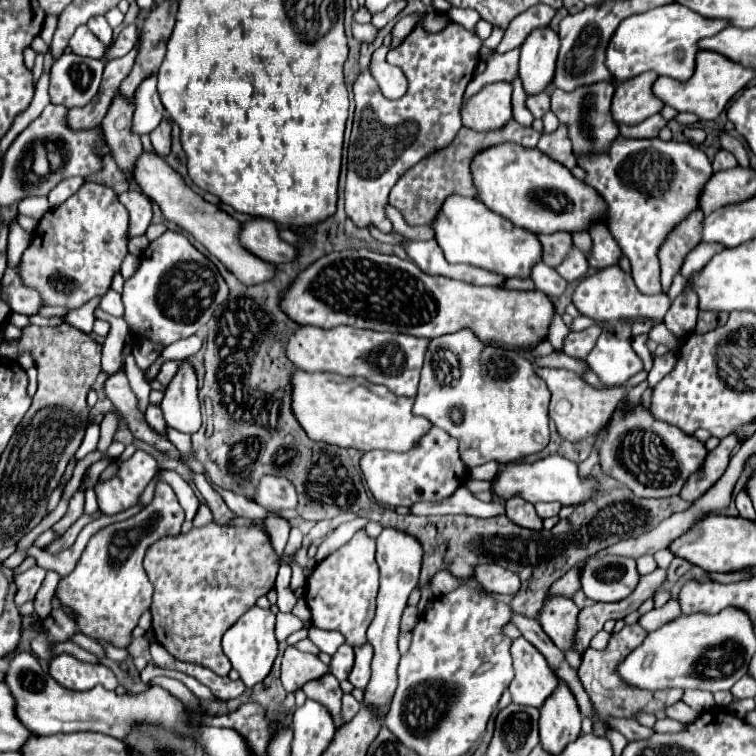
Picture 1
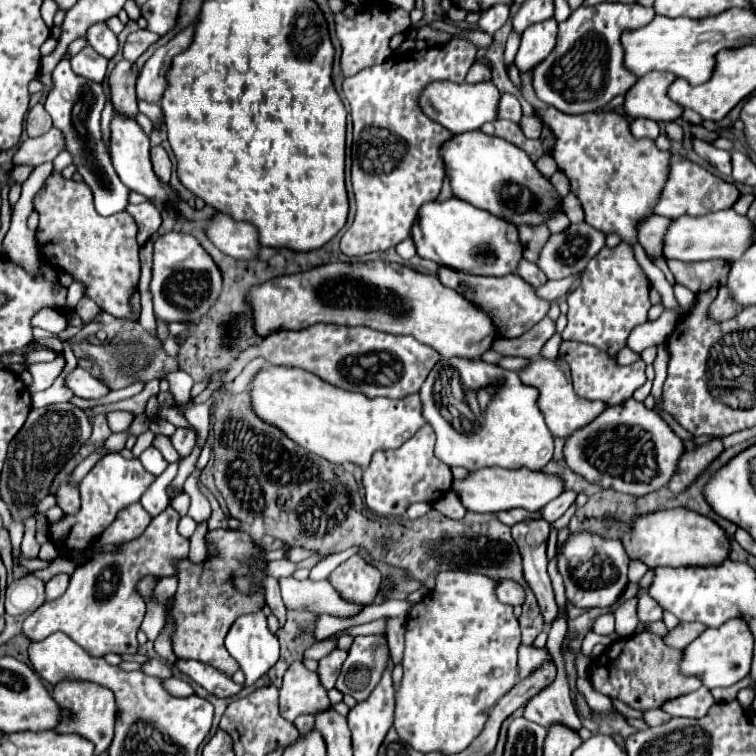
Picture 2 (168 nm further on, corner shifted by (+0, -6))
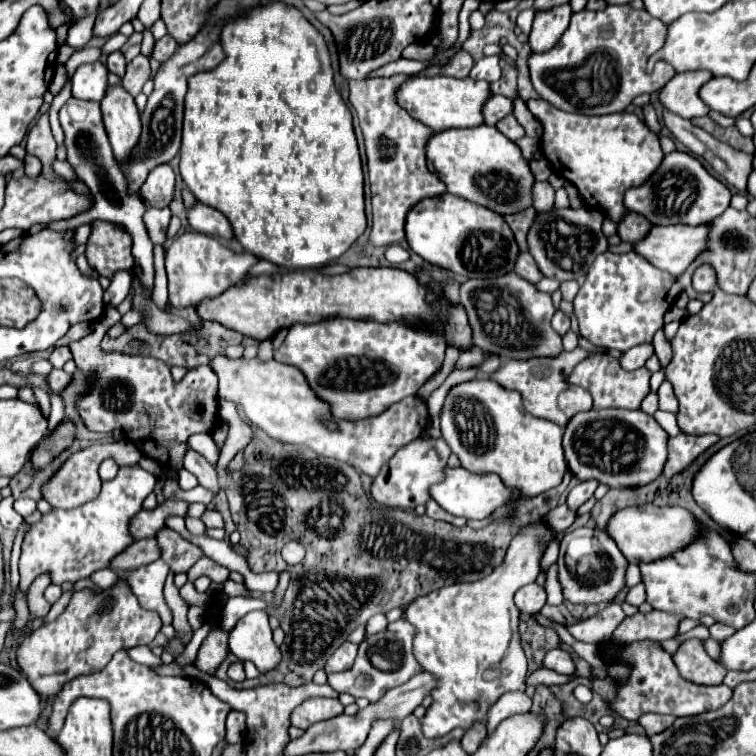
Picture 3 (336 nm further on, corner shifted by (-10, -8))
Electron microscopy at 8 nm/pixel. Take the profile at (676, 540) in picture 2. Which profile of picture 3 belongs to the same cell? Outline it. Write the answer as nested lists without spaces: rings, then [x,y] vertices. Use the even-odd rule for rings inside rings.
[[[640,505],[640,507],[626,507],[616,511],[608,523],[606,533],[614,543],[620,547],[622,555],[628,563],[646,563],[652,559],[662,559],[680,547],[692,543],[698,535],[698,519],[684,511],[682,507],[656,507],[656,505]]]

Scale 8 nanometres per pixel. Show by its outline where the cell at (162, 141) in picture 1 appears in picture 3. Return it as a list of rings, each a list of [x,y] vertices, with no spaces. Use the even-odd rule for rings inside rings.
[[[160,165],[150,171],[146,183],[140,187],[140,199],[150,207],[168,207],[174,195],[174,171],[170,165]]]

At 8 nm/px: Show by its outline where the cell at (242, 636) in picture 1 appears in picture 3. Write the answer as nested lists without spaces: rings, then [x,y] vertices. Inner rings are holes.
[[[266,611],[246,613],[230,631],[228,645],[240,661],[252,661],[260,673],[274,669],[280,661],[280,649],[272,641]]]

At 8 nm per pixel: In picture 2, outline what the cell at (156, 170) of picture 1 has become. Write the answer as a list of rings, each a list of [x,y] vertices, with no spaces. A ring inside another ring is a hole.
[[[116,115],[112,119],[112,145],[110,145],[110,155],[112,155],[112,163],[114,163],[114,169],[116,169],[118,177],[122,179],[124,185],[128,185],[130,191],[136,191],[136,193],[144,195],[158,209],[168,211],[168,215],[172,215],[172,217],[178,217],[172,207],[174,207],[176,201],[180,201],[180,195],[178,195],[178,191],[170,183],[164,183],[154,173],[154,167],[152,167],[152,161],[150,161],[150,139],[140,129],[140,125],[136,121],[130,121],[130,119],[120,117],[120,115]]]

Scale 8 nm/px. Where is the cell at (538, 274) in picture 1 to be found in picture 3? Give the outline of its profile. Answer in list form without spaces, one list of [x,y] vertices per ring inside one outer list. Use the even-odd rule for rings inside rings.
[[[518,253],[518,259],[514,263],[514,273],[520,275],[522,279],[530,281],[530,283],[538,283],[538,279],[542,277],[532,255],[528,255],[528,253]]]

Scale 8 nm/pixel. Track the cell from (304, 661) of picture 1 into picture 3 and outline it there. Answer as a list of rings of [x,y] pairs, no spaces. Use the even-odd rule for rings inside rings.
[[[312,697],[304,701],[304,705],[296,707],[292,713],[292,725],[300,729],[308,729],[312,723],[330,719],[344,713],[344,705],[338,699],[324,699],[324,697]]]

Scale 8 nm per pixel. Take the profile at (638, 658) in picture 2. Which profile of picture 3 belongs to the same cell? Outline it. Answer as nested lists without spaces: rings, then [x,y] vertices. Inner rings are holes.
[[[702,639],[684,641],[674,653],[674,661],[684,679],[692,679],[700,685],[720,685],[726,675],[724,665],[706,653]]]

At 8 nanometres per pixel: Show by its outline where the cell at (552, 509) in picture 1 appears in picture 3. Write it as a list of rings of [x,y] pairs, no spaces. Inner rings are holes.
[[[588,479],[588,481],[578,483],[578,485],[570,491],[570,495],[568,495],[568,505],[570,505],[572,509],[578,509],[584,501],[588,501],[588,499],[594,495],[596,487],[598,487],[598,481],[596,481],[596,479]]]

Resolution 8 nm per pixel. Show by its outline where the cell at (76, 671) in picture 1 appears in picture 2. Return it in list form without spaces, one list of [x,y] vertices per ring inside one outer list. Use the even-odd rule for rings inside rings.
[[[62,679],[58,681],[58,685],[54,685],[52,691],[54,699],[58,699],[60,705],[64,705],[64,709],[70,709],[70,713],[74,713],[72,721],[74,723],[64,723],[58,725],[58,733],[78,733],[82,737],[86,737],[88,741],[92,741],[96,745],[96,755],[100,755],[114,737],[114,721],[116,721],[116,703],[114,703],[114,693],[108,687],[96,685],[92,681],[82,681],[82,679]]]

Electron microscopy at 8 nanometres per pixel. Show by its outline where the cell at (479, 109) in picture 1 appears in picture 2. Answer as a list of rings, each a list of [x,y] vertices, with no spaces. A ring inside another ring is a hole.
[[[436,81],[434,85],[426,87],[426,93],[422,93],[422,109],[426,115],[430,115],[434,121],[442,123],[452,133],[468,133],[478,131],[484,123],[498,119],[498,103],[500,103],[500,91],[492,81],[488,83],[462,83],[454,85],[450,81]]]

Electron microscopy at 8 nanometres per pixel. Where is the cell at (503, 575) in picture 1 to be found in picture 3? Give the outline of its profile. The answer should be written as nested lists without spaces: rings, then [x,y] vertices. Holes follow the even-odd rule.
[[[538,583],[524,585],[522,589],[516,591],[514,603],[516,603],[516,607],[520,609],[522,615],[534,615],[546,605],[546,591]]]

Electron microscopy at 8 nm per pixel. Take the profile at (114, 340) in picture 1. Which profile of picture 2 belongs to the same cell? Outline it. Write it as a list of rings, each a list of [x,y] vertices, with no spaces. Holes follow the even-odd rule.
[[[84,297],[84,299],[78,303],[76,313],[80,315],[83,323],[90,324],[97,321],[99,316],[102,315],[102,309],[100,309],[100,307],[98,307],[98,305],[96,305],[92,299]]]

